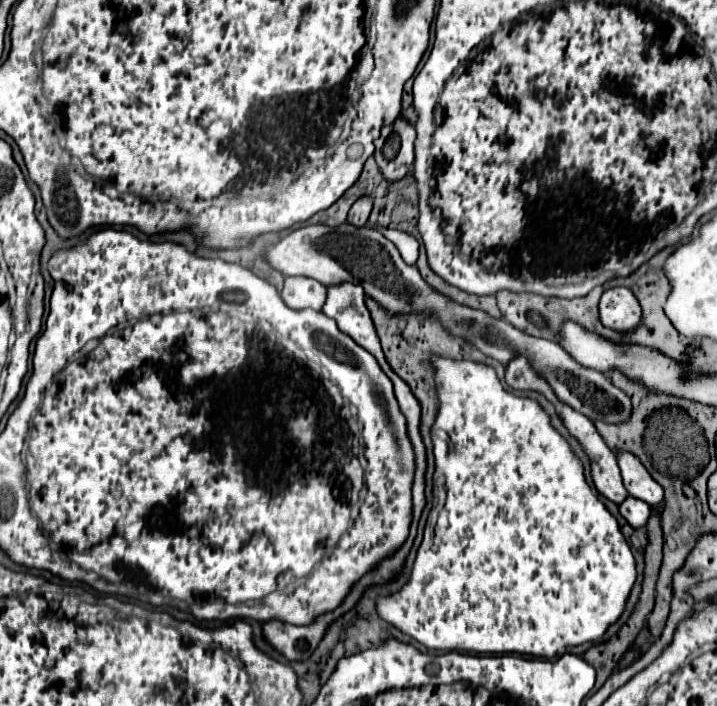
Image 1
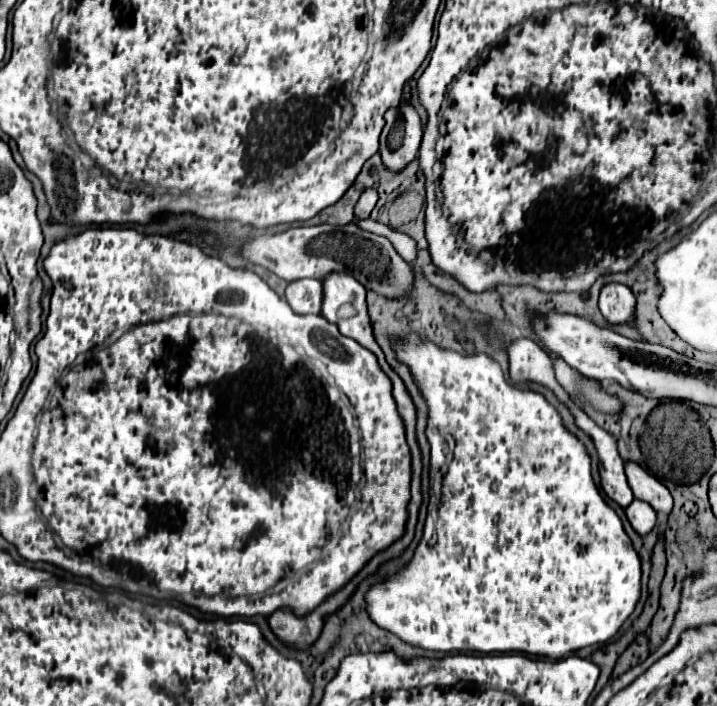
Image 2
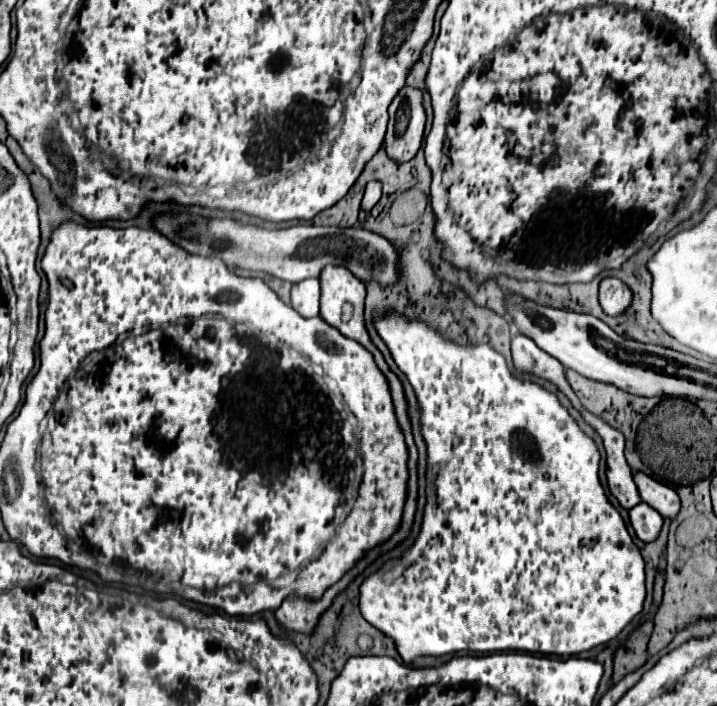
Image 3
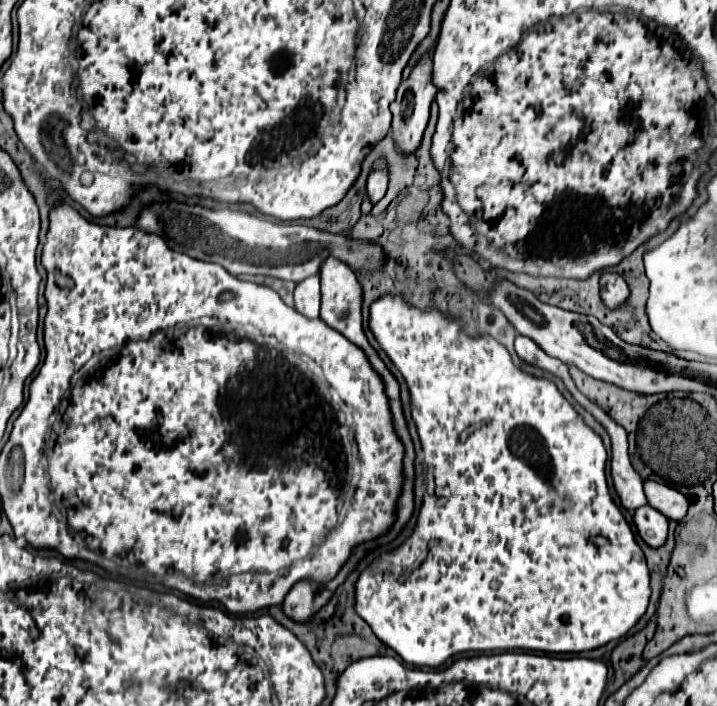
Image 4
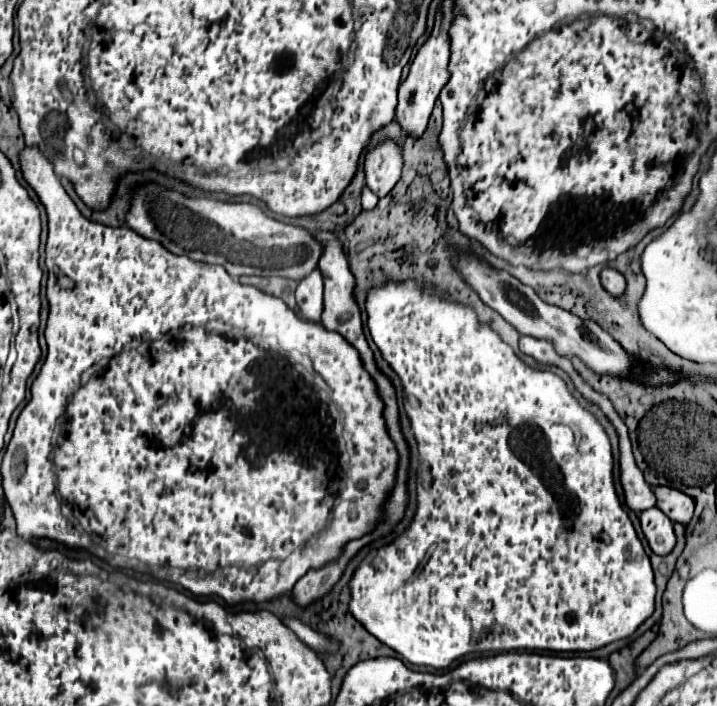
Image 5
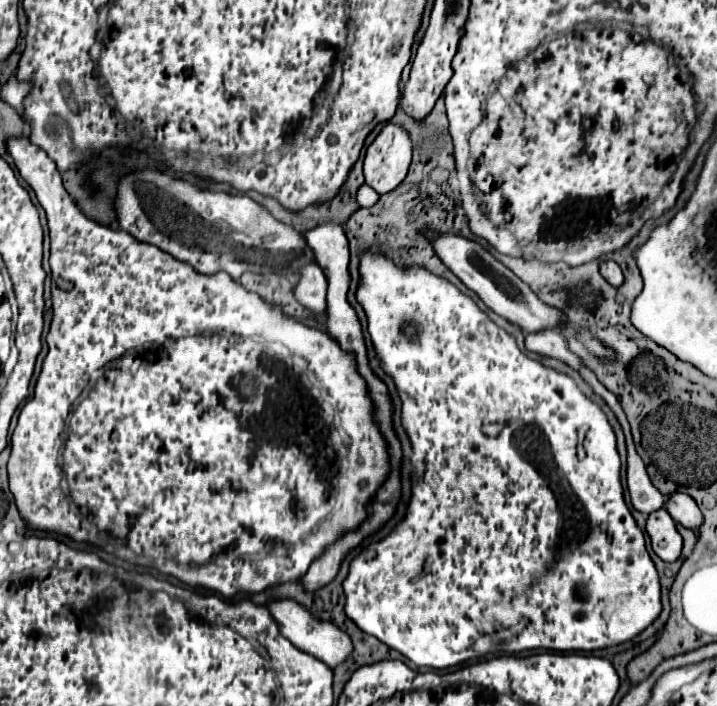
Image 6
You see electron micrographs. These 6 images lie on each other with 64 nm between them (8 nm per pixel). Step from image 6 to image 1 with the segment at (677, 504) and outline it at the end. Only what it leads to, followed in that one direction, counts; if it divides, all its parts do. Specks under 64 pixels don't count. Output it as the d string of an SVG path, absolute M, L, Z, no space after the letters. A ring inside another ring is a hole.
M626 450L616 452L616 458L622 474L622 484L628 490L628 494L638 500L644 500L650 506L662 506L662 486L648 474L642 462Z

